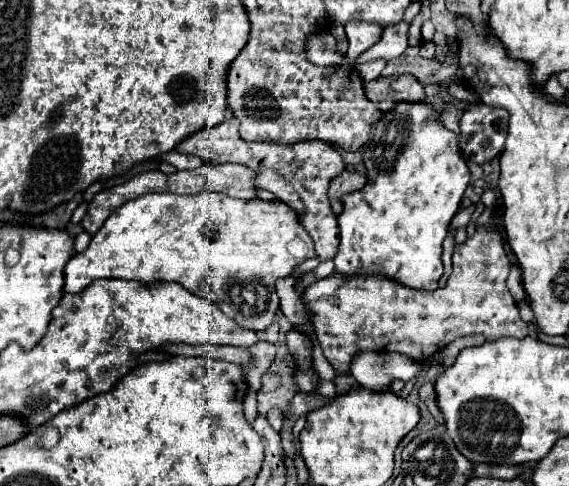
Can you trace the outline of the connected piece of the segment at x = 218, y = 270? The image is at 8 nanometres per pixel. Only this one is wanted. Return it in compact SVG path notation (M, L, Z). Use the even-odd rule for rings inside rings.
M203 191L193 195L149 193L115 209L93 235L89 247L65 265L65 291L79 293L95 279L135 279L141 283L175 281L187 291L213 301L229 319L245 329L267 329L279 307L275 281L287 277L299 263L315 257L313 239L301 225L297 213L283 201L236 199L224 193ZM203 281L211 287L205 291Z

